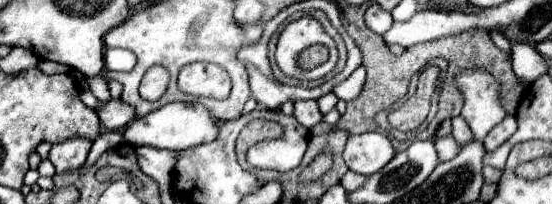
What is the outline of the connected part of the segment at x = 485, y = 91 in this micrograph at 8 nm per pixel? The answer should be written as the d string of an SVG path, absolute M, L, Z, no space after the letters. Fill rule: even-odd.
M472 69L461 72L456 85L464 97L463 119L471 127L477 141L503 121L505 111L499 103L500 83L487 71Z

